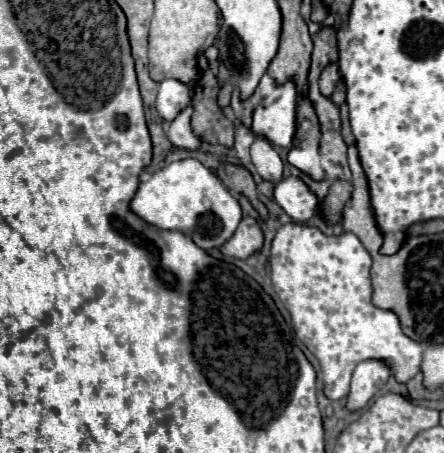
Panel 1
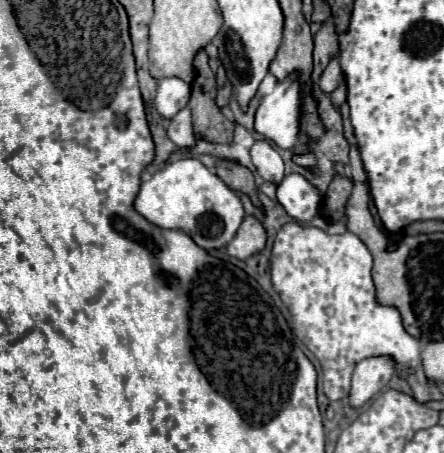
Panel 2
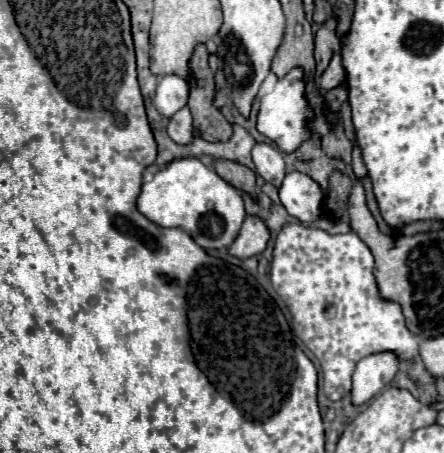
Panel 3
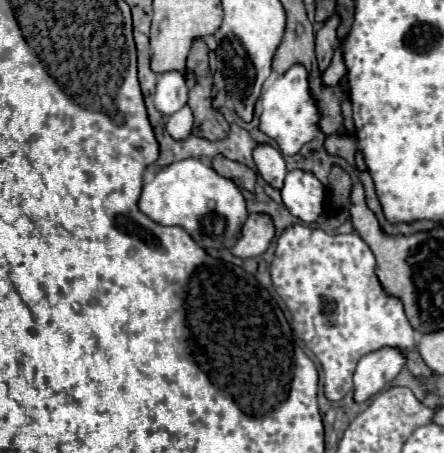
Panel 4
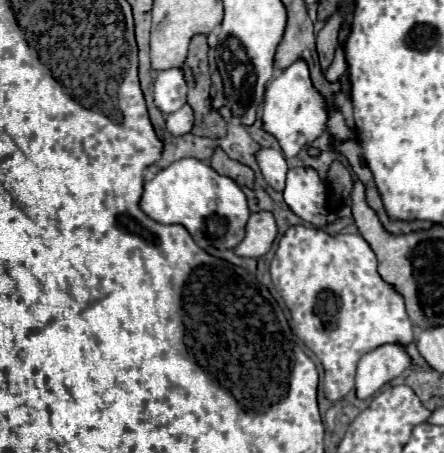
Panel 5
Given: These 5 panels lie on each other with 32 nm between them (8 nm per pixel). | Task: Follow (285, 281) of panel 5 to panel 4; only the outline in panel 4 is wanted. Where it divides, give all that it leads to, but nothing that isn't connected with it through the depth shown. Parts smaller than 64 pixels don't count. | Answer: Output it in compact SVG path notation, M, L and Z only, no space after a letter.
M294 224L286 228L278 238L270 274L276 292L282 296L292 314L294 334L306 344L308 350L316 354L324 368L324 394L328 400L342 400L352 390L352 374L356 362L368 352L384 346L394 346L402 352L416 348L414 328L408 324L400 298L384 292L384 286L376 276L374 254L356 232L330 236L320 228Z

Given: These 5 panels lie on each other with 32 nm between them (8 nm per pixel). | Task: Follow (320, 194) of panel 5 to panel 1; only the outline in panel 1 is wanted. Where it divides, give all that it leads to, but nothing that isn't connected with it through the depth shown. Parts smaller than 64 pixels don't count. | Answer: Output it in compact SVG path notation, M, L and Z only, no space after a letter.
M298 176L280 180L274 188L274 200L294 222L308 222L318 208L318 198Z

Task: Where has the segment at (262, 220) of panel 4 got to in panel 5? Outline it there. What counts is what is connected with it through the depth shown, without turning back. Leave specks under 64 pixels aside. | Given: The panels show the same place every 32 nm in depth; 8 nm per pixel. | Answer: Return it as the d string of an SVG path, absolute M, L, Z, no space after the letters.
M256 212L250 216L248 226L246 226L246 236L234 248L234 252L238 256L260 258L272 248L276 234L278 234L278 228L276 228L272 212Z

